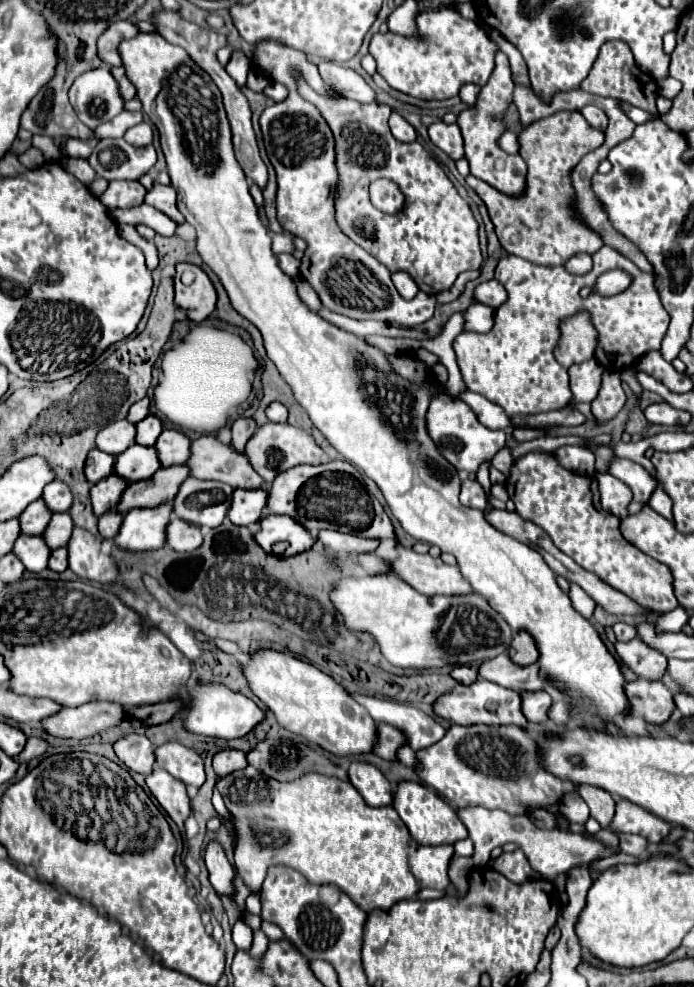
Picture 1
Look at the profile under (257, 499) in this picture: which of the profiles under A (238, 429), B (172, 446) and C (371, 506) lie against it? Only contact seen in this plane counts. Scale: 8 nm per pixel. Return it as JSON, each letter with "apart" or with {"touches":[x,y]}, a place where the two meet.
{"A":"apart","B":"apart","C":{"touches":[265,502]}}

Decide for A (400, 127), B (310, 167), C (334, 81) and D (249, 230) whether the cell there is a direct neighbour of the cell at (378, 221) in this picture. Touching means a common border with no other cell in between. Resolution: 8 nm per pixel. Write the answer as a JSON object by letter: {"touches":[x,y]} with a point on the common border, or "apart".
{"A":{"touches":[393,134]},"B":{"touches":[334,161]},"C":{"touches":[356,100]},"D":"apart"}

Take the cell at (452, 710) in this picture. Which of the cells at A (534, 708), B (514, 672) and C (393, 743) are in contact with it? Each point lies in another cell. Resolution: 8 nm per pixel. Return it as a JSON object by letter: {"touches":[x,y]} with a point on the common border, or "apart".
{"A":{"touches":[521,709]},"B":{"touches":[498,684]},"C":"apart"}

